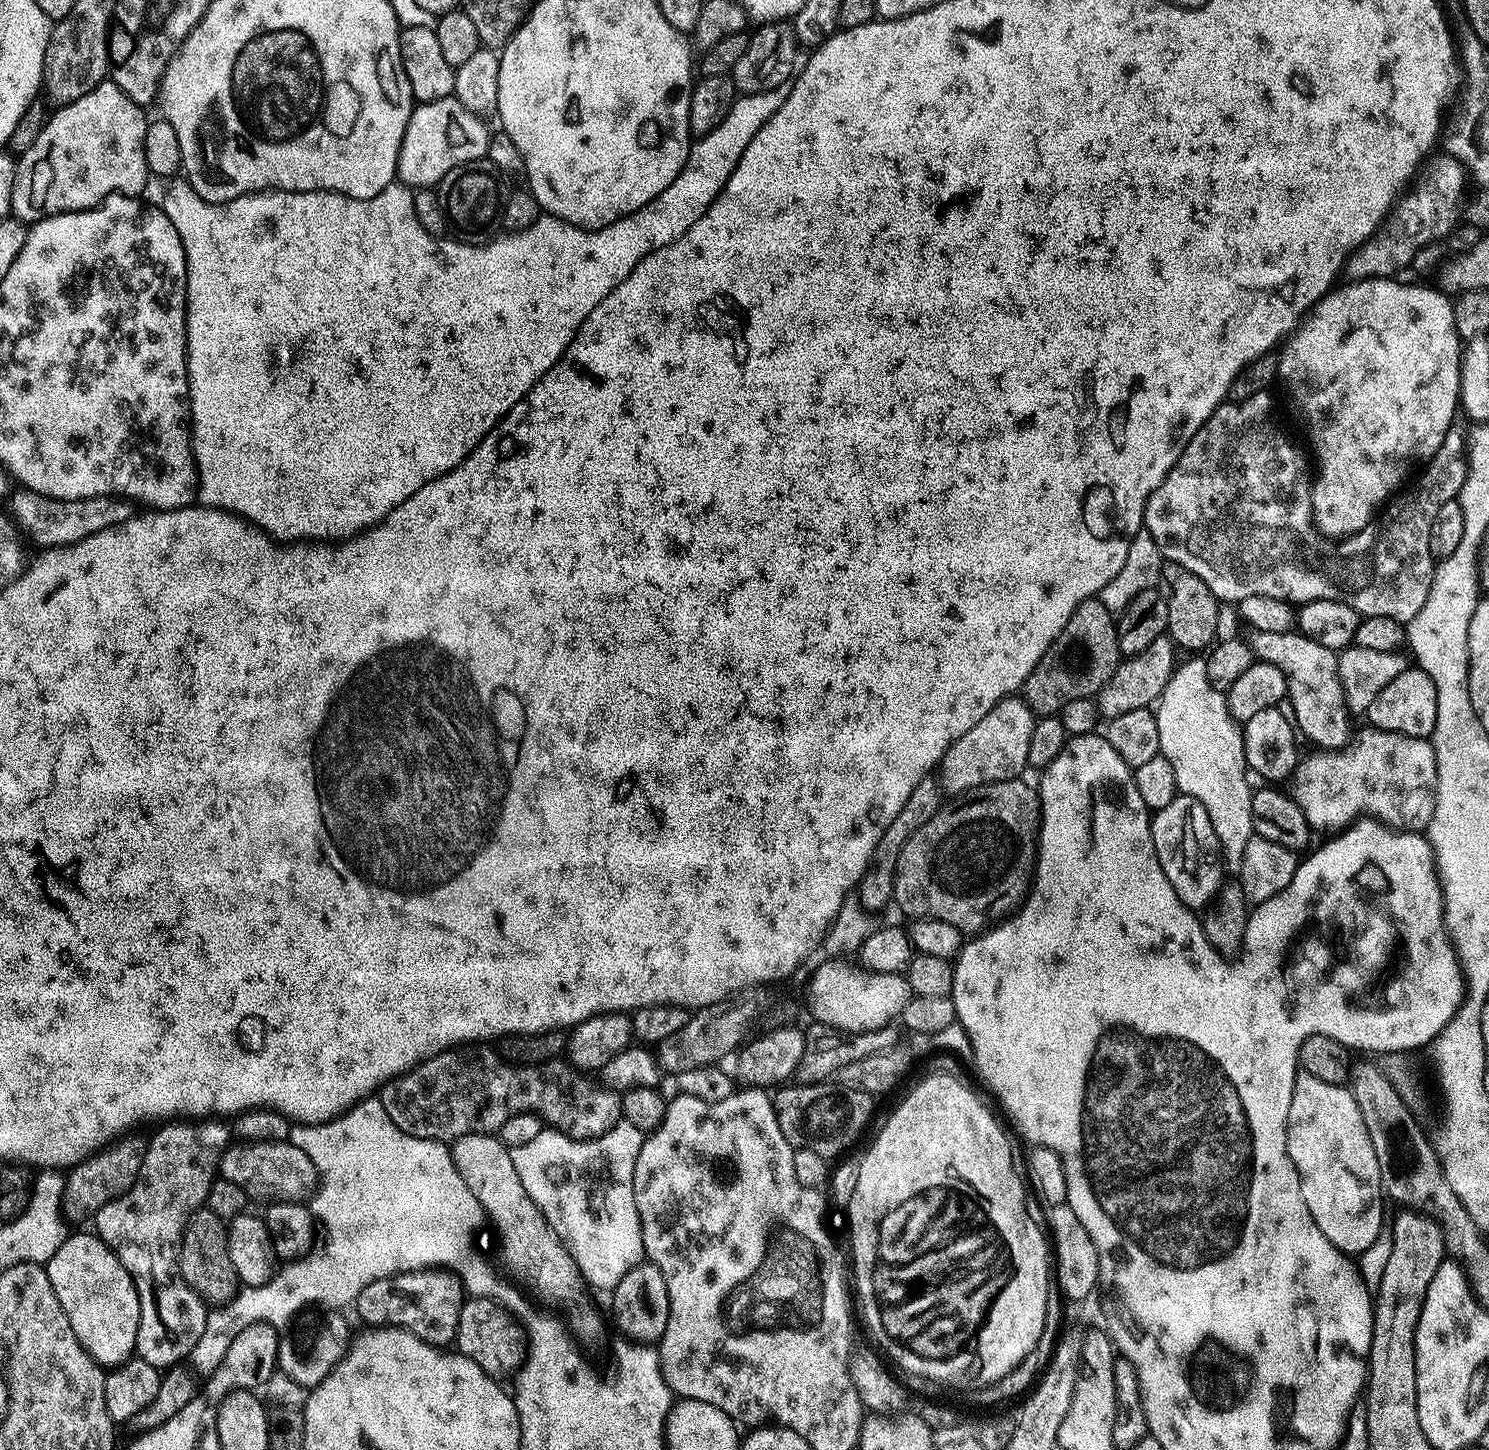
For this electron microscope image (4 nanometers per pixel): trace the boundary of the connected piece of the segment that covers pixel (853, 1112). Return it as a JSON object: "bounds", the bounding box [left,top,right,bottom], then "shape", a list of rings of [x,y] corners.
{"bounds":[774,1082,873,1158],"shape":[[[839,1082],[797,1083],[795,1085],[796,1088],[788,1087],[792,1086],[781,1087],[775,1093],[774,1103],[778,1126],[782,1130],[784,1137],[792,1144],[793,1149],[805,1148],[806,1150],[814,1150],[814,1154],[822,1154],[826,1158],[840,1156],[863,1134],[864,1127],[872,1120],[873,1093],[864,1092],[861,1088],[845,1086]]]}

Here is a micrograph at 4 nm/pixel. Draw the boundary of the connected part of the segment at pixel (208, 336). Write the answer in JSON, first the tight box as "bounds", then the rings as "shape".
{"bounds":[162,83,791,542],"shape":[[[787,83],[758,94],[737,95],[726,118],[693,143],[688,151],[688,166],[670,186],[666,186],[666,190],[662,190],[662,194],[658,194],[658,198],[646,202],[646,206],[634,214],[595,230],[576,228],[557,216],[541,214],[521,232],[508,232],[489,244],[463,244],[460,240],[432,236],[422,230],[422,222],[418,222],[414,210],[413,189],[399,182],[386,186],[386,190],[374,194],[374,198],[350,198],[341,192],[265,190],[215,204],[202,198],[187,179],[173,179],[169,183],[173,184],[164,192],[162,207],[166,218],[174,222],[178,238],[182,238],[188,263],[188,398],[199,503],[206,508],[235,512],[280,542],[304,539],[339,542],[380,523],[390,510],[422,490],[422,486],[458,467],[479,446],[482,438],[494,431],[498,421],[519,400],[525,399],[529,390],[560,361],[560,355],[570,346],[590,310],[627,278],[640,259],[686,234],[686,230],[706,214],[716,195],[726,186],[730,174],[734,174],[754,134],[758,134],[778,106],[786,102],[791,89],[791,83]]]}

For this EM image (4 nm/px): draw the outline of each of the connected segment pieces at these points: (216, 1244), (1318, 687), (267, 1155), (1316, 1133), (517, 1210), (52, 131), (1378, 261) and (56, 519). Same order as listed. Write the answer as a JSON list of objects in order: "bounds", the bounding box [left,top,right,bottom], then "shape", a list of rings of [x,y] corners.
[{"bounds":[180,1212,238,1306],"shape":[[[197,1212],[184,1232],[184,1241],[180,1247],[180,1273],[184,1281],[200,1295],[200,1299],[209,1305],[227,1306],[236,1299],[238,1281],[234,1262],[230,1262],[228,1224],[212,1212]]]},{"bounds":[1250,631,1350,750],"shape":[[[1253,631],[1250,651],[1257,661],[1276,666],[1282,672],[1288,687],[1287,698],[1294,706],[1295,727],[1299,735],[1316,743],[1320,750],[1341,748],[1350,738],[1350,713],[1344,705],[1344,695],[1336,666],[1337,653],[1326,646],[1318,646],[1310,637],[1299,631]]]},{"bounds":[218,1142,318,1202],"shape":[[[291,1142],[233,1143],[225,1148],[223,1156],[220,1157],[218,1172],[223,1179],[245,1185],[249,1197],[261,1196],[264,1202],[300,1202],[305,1199],[303,1196],[307,1197],[318,1184],[314,1162]]]},{"bounds":[1288,1070,1386,1254],"shape":[[[1305,1070],[1297,1071],[1288,1115],[1288,1153],[1300,1175],[1300,1193],[1306,1202],[1306,1210],[1310,1210],[1314,1222],[1318,1222],[1318,1230],[1322,1230],[1322,1234],[1326,1234],[1334,1246],[1349,1254],[1366,1250],[1386,1224],[1386,1195],[1380,1156],[1376,1153],[1376,1144],[1370,1133],[1358,1102],[1347,1087],[1322,1082],[1322,1078],[1316,1078]]]},{"bounds":[450,1132,586,1297],"shape":[[[467,1132],[451,1141],[450,1151],[462,1182],[466,1182],[470,1194],[478,1198],[485,1217],[490,1219],[490,1224],[492,1220],[497,1234],[500,1235],[500,1256],[504,1259],[505,1266],[512,1271],[513,1278],[526,1284],[533,1297],[540,1292],[585,1292],[586,1281],[578,1270],[575,1258],[568,1253],[568,1247],[560,1241],[560,1235],[548,1223],[544,1211],[536,1205],[534,1198],[526,1194],[526,1186],[522,1186],[522,1178],[518,1178],[518,1170],[514,1170],[512,1153],[501,1142],[499,1135]]]},{"bounds":[11,78,150,226],"shape":[[[105,78],[98,86],[94,86],[94,90],[90,90],[90,94],[82,94],[82,98],[78,98],[69,104],[63,104],[57,107],[55,111],[56,113],[53,116],[51,113],[45,119],[38,138],[34,138],[34,146],[30,146],[30,150],[19,153],[16,160],[16,177],[12,187],[11,215],[15,219],[22,220],[25,224],[31,226],[37,220],[45,220],[63,212],[85,212],[88,208],[94,208],[98,204],[103,204],[104,199],[108,196],[119,194],[122,196],[139,197],[141,195],[140,191],[147,186],[148,180],[150,181],[150,173],[146,166],[146,150],[144,149],[144,139],[146,138],[149,117],[147,115],[144,116],[145,109],[142,105],[134,102],[134,98],[130,98],[130,94],[123,92],[112,79]]]},{"bounds":[1342,155,1466,281],"shape":[[[1429,155],[1423,161],[1414,180],[1416,189],[1409,196],[1401,195],[1373,234],[1348,256],[1342,272],[1348,275],[1345,277],[1349,281],[1395,277],[1400,274],[1396,272],[1402,271],[1415,258],[1419,248],[1424,248],[1431,240],[1446,235],[1448,231],[1449,235],[1453,231],[1457,223],[1455,220],[1458,220],[1458,213],[1462,208],[1462,201],[1466,196],[1466,191],[1464,192],[1466,169],[1452,156],[1436,155]]]},{"bounds":[10,491,134,550],"shape":[[[13,491],[10,496],[10,501],[12,500],[11,519],[15,527],[21,533],[24,531],[40,550],[77,544],[82,542],[82,538],[90,538],[90,534],[98,534],[98,530],[106,530],[110,526],[126,522],[134,514],[133,505],[119,496],[55,500],[37,492],[16,491]]]}]

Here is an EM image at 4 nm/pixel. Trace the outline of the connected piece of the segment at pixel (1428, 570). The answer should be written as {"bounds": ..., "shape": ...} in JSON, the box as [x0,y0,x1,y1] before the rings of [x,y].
{"bounds":[1144,391,1467,622],"shape":[[[1263,391],[1245,400],[1220,404],[1214,410],[1214,414],[1210,414],[1210,418],[1204,420],[1203,426],[1184,442],[1182,454],[1174,462],[1174,466],[1168,471],[1166,476],[1162,478],[1162,482],[1150,494],[1150,498],[1144,507],[1144,528],[1154,538],[1156,545],[1160,547],[1161,557],[1165,561],[1190,570],[1198,578],[1202,578],[1202,582],[1206,582],[1206,586],[1216,595],[1217,601],[1220,602],[1225,602],[1224,600],[1239,602],[1250,598],[1254,594],[1262,594],[1266,598],[1286,600],[1296,606],[1309,604],[1315,600],[1340,600],[1343,604],[1351,604],[1354,611],[1360,613],[1361,617],[1385,616],[1401,622],[1407,622],[1410,618],[1414,618],[1414,614],[1418,614],[1418,610],[1422,610],[1422,602],[1426,602],[1426,594],[1430,592],[1430,582],[1432,581],[1434,557],[1430,550],[1430,526],[1434,526],[1434,518],[1438,514],[1438,510],[1442,510],[1442,506],[1446,506],[1446,502],[1459,497],[1466,478],[1467,461],[1463,454],[1466,448],[1465,439],[1461,435],[1460,437],[1456,436],[1457,434],[1447,436],[1442,442],[1440,449],[1432,455],[1431,460],[1427,461],[1426,467],[1423,469],[1425,472],[1421,474],[1420,481],[1409,492],[1401,491],[1373,519],[1372,523],[1368,524],[1360,532],[1341,539],[1339,542],[1332,543],[1327,539],[1321,538],[1312,522],[1312,490],[1310,487],[1309,461],[1307,464],[1304,461],[1303,454],[1276,429],[1276,424],[1272,421],[1272,400],[1268,395],[1267,391]]]}

